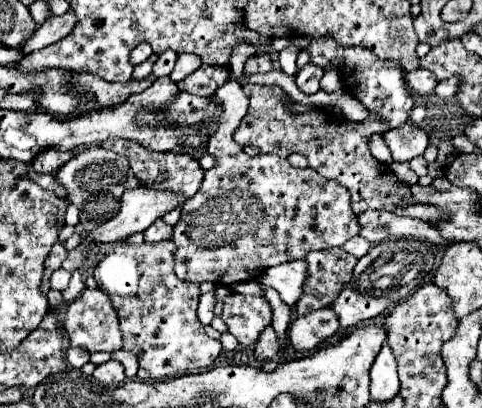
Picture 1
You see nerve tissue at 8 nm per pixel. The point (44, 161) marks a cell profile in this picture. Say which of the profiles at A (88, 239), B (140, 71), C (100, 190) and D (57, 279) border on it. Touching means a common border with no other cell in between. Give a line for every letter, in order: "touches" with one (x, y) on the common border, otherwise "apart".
A: apart
B: apart
C: touches (67, 160)
D: apart

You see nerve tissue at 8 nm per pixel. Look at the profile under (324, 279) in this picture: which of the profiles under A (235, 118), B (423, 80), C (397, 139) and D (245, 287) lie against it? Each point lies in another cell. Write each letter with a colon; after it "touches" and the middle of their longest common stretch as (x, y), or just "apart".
A: touches (321, 249)
B: apart
C: apart
D: apart

